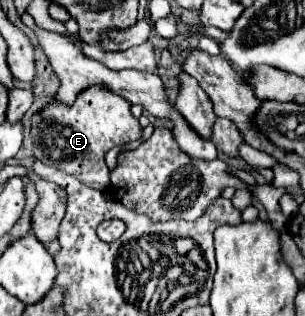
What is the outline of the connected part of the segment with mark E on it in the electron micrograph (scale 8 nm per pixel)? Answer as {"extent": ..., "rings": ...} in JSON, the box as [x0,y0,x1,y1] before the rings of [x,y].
{"extent":[28,85,140,191],"rings":[[[90,85],[80,91],[72,105],[60,103],[52,97],[46,107],[30,117],[28,133],[34,143],[34,157],[44,165],[56,167],[64,173],[70,173],[80,183],[104,191],[108,187],[108,167],[106,167],[106,153],[128,141],[136,141],[140,137],[140,123],[130,113],[130,103],[124,97],[116,95],[104,85]]]}

